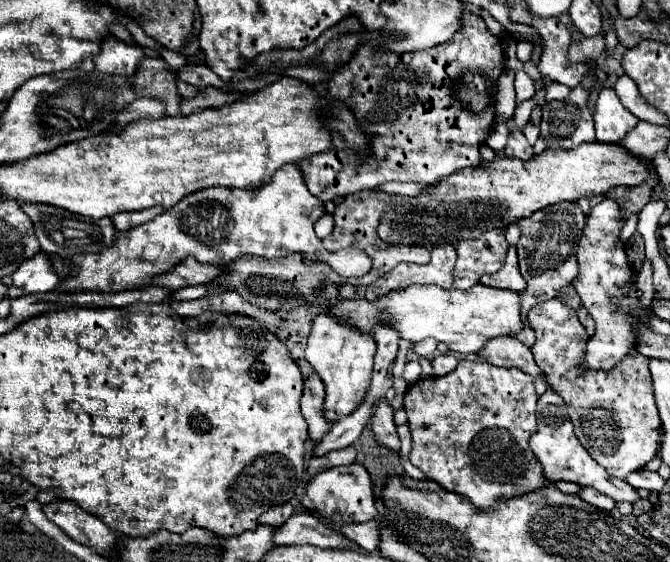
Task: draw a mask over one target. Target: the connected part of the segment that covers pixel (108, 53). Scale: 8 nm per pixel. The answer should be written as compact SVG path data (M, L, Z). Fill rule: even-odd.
M106 38L102 42L102 52L94 58L96 70L108 76L134 76L138 64L144 60L144 52L140 46L126 44L116 38Z

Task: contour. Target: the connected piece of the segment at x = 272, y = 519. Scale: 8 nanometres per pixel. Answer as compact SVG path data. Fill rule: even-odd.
M280 504L280 506L274 506L268 512L264 512L258 522L268 524L268 526L282 526L294 512L296 510L294 510L292 504Z

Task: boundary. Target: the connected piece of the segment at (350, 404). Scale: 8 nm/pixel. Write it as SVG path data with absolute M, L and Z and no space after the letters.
M320 312L312 324L312 332L306 344L306 360L314 366L316 374L326 384L324 416L332 422L348 416L362 402L372 374L372 358L376 354L376 342L364 332L356 332L350 324L336 320L332 312Z

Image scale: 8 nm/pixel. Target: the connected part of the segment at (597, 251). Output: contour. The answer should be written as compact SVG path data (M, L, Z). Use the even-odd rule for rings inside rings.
M604 198L606 202L598 202L590 214L586 216L586 228L582 232L582 240L578 244L578 264L580 272L574 278L572 286L576 288L582 304L588 308L590 316L596 322L596 332L588 338L584 368L608 370L620 364L628 352L636 350L636 328L638 320L646 314L642 308L642 300L636 290L634 270L626 260L624 242L620 240L620 230L624 226L624 218L620 216L620 208L616 208L614 200ZM628 308L634 308L630 312Z

